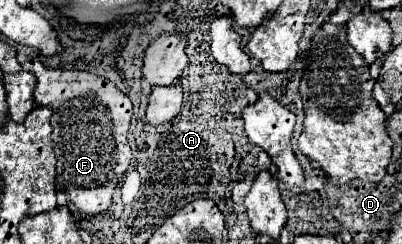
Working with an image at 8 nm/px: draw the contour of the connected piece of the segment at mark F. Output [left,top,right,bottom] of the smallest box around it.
[21,57,131,215]

